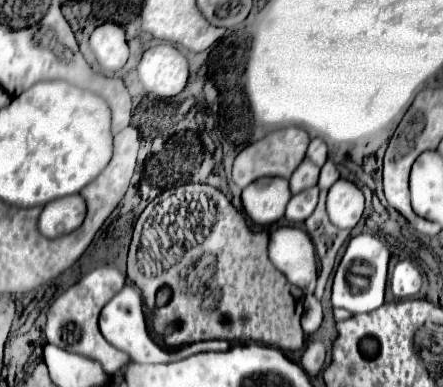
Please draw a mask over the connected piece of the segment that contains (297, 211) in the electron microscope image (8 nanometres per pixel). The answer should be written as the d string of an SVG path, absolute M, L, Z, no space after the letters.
M311 187L307 191L301 191L299 195L293 195L289 205L287 205L287 221L291 223L303 223L317 207L317 195L319 195L319 189L317 187Z

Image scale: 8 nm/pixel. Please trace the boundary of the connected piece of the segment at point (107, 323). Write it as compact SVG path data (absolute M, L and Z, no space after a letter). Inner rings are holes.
M127 283L103 307L99 316L99 329L103 333L103 337L113 347L125 351L131 357L131 361L135 361L135 363L169 363L169 361L177 361L177 359L183 359L183 357L191 357L193 353L201 353L201 351L227 351L231 347L231 343L227 343L227 341L203 341L203 343L193 343L193 345L181 347L179 351L165 351L165 349L161 349L159 345L153 343L153 339L147 333L141 293L139 293L139 289L133 283Z

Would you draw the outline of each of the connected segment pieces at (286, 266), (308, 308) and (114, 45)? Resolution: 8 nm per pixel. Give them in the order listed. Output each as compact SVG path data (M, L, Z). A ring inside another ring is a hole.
M279 227L271 233L269 259L297 287L305 289L305 277L317 277L315 251L293 251L299 227Z
M311 297L311 299L305 303L305 313L303 313L303 317L301 317L301 325L303 325L303 331L305 331L307 335L315 333L315 331L319 329L321 321L323 321L321 303L319 303L317 299L313 299L313 297Z
M103 23L91 33L91 49L105 71L119 71L129 57L129 47L125 41L123 27L115 23Z

